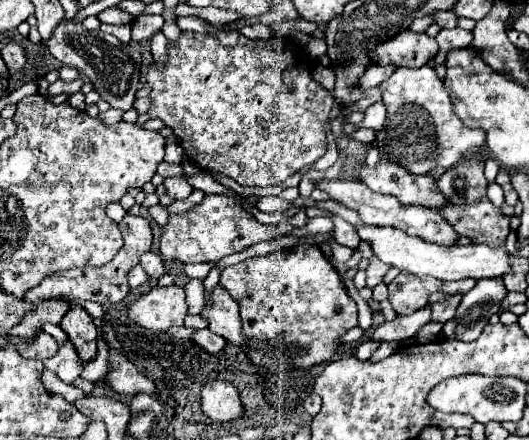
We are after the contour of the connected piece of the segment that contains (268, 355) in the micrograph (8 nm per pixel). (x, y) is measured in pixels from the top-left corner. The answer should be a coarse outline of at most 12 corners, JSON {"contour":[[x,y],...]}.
{"contour":[[318,245],[246,259],[220,283],[248,361],[328,363],[358,307]]}

